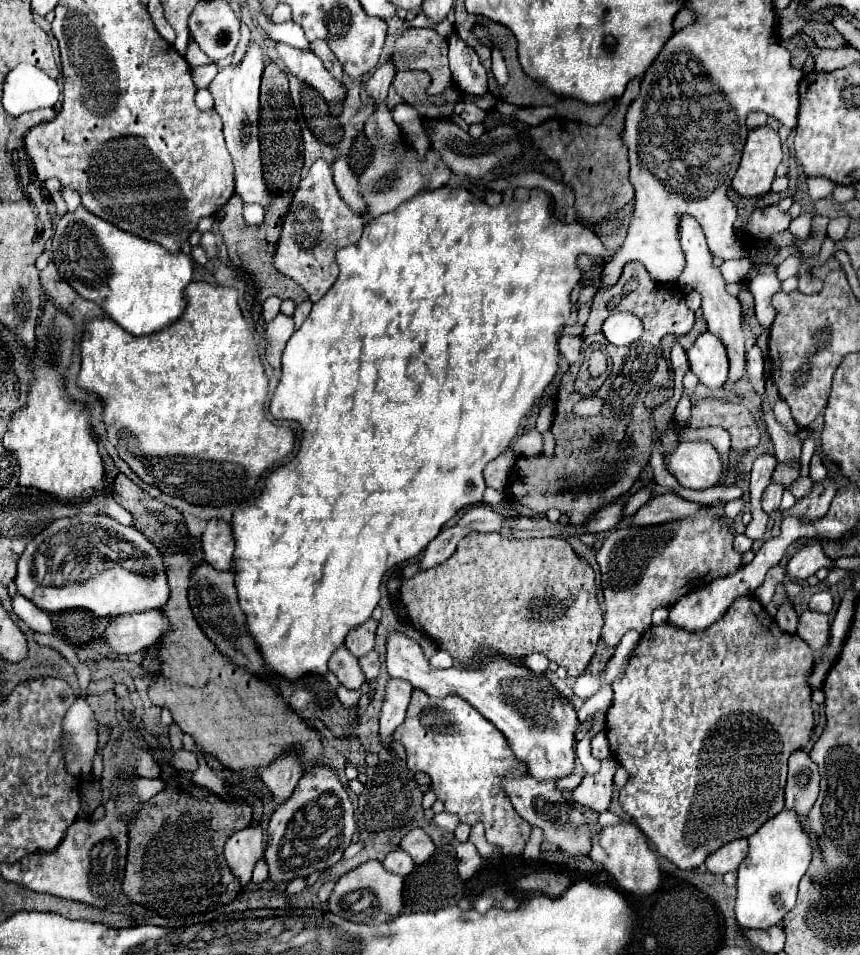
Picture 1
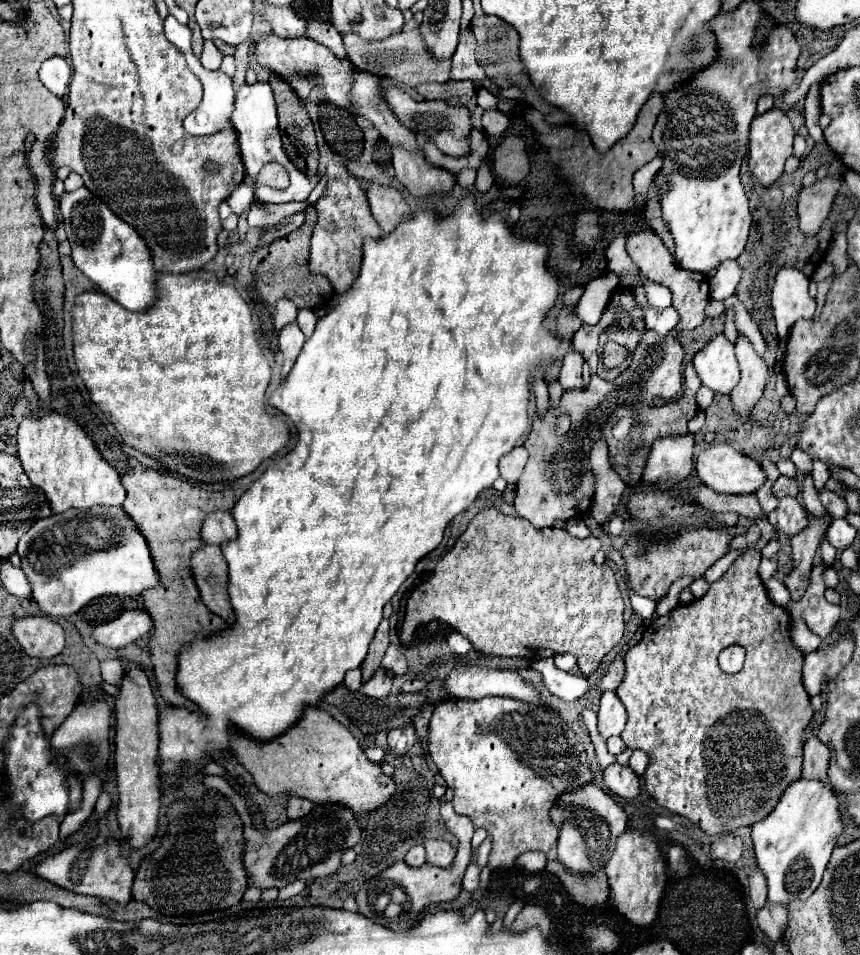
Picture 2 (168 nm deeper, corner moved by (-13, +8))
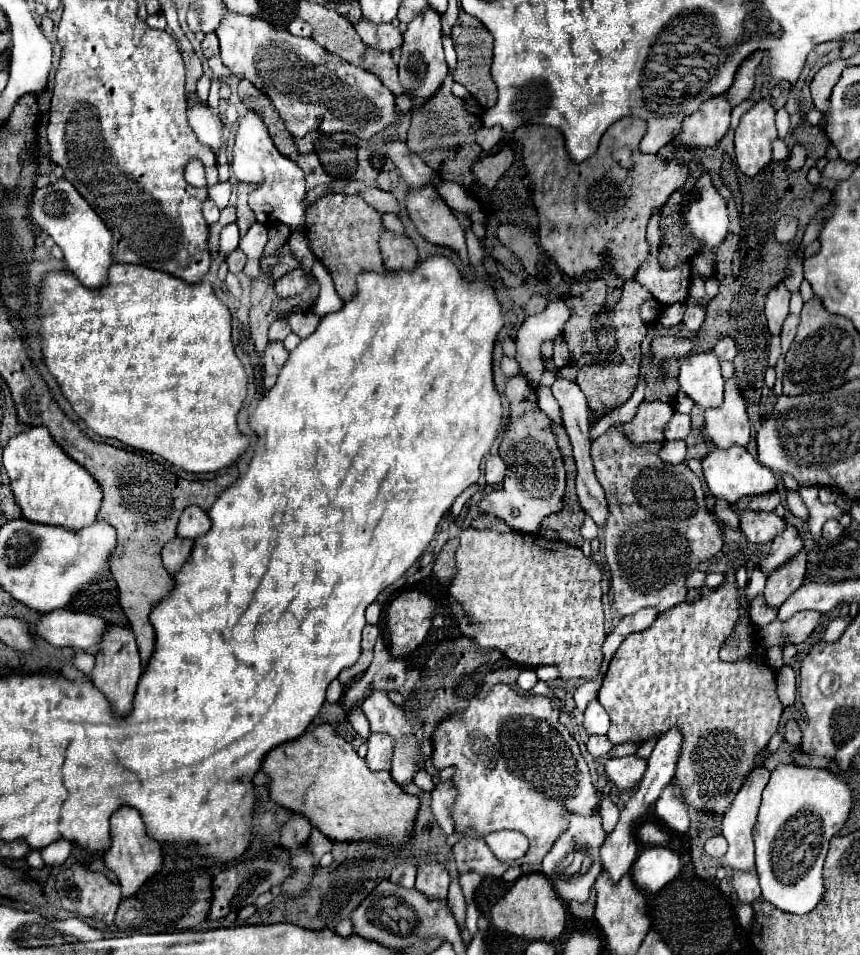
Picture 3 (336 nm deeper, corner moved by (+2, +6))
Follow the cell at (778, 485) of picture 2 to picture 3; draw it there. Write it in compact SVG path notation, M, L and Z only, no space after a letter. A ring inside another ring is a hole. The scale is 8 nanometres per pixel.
M773 490L773 494L759 494L759 496L749 496L749 498L741 498L737 502L739 510L765 510L771 512L773 508L777 508L781 504L781 496L777 490Z

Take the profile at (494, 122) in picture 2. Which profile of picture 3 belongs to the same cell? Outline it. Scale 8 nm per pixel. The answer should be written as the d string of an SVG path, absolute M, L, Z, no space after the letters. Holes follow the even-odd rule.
M481 126L477 132L475 132L475 140L477 144L485 150L485 152L491 152L499 142L503 142L505 138L505 132L501 126L493 126L493 128L485 128Z

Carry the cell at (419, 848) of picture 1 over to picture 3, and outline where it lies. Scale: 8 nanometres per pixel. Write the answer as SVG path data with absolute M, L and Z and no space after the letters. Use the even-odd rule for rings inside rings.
M421 862L417 866L417 884L415 888L433 898L447 898L449 890L449 872L439 862Z

